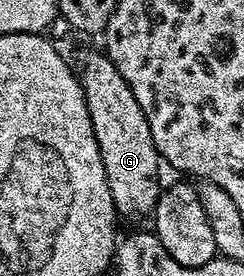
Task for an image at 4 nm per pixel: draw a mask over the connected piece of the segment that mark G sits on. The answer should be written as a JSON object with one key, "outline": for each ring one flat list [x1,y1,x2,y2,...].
{"outline":[[100,50,85,54,80,68,78,64,78,79,86,98,90,122,94,126,94,138,98,138,110,198,114,198,117,213,121,217,155,213,162,191,162,161,154,146,154,138,150,138,150,122,146,122,142,106,138,106,134,90,126,86,126,78,118,74,114,62,110,62,110,58]]}

